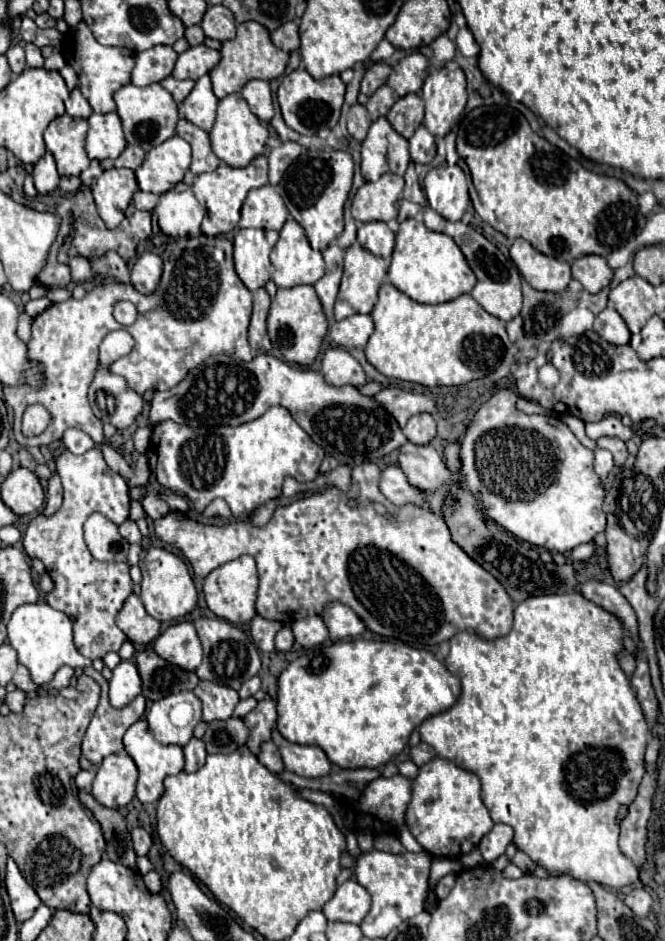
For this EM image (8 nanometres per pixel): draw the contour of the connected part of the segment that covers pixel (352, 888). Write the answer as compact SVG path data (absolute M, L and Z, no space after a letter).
M349 879L337 887L333 897L325 903L323 913L327 921L359 925L367 915L369 907L371 907L369 893L355 879Z

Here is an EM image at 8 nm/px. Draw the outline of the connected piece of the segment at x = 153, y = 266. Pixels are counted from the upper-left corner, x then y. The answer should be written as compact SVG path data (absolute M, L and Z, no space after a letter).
M145 251L137 255L137 259L131 263L131 283L141 293L153 293L155 285L161 279L161 269L163 269L161 257L151 251Z

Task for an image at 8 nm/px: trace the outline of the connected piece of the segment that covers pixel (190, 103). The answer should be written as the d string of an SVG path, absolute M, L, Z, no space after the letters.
M203 75L201 79L197 79L193 91L179 107L179 117L189 119L191 123L195 123L205 131L211 131L217 115L217 103L219 99L211 89L211 79L209 75Z

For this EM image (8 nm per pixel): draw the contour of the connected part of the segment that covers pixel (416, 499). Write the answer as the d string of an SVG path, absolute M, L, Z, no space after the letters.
M385 467L381 471L381 479L379 479L379 491L393 503L393 505L405 505L405 503L425 503L427 501L427 493L415 489L413 485L409 485L405 473L397 467Z

